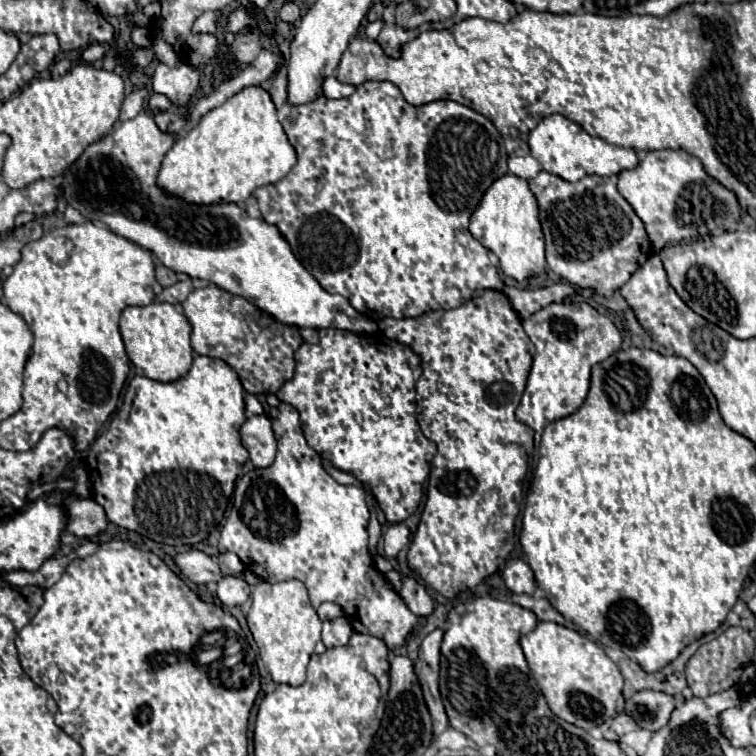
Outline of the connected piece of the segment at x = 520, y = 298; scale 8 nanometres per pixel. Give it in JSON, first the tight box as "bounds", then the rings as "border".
{"bounds":[503,283,573,317],"border":[[[555,283],[551,287],[543,289],[517,289],[517,287],[505,287],[503,293],[507,295],[511,307],[517,311],[519,317],[531,317],[539,309],[543,309],[549,303],[563,301],[573,293],[573,289],[565,283]]]}

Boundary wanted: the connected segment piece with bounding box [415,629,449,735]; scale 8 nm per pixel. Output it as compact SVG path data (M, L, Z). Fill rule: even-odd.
M443 629L431 631L419 647L419 659L415 661L415 671L423 687L425 703L429 707L431 719L433 719L433 733L439 735L449 727L443 701L439 695L439 649L441 649L441 639L443 639Z

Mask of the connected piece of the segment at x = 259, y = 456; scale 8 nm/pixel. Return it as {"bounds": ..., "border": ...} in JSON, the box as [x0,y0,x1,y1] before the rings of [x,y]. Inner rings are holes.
{"bounds":[241,415,277,469],"border":[[[265,415],[249,417],[241,427],[241,439],[245,449],[249,451],[251,463],[259,469],[265,469],[273,463],[277,441],[271,431],[271,423]]]}

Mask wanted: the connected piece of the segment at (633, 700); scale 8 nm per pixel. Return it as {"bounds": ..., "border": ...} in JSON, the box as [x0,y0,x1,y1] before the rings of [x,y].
{"bounds":[623,689,677,731],"border":[[[643,689],[643,691],[633,693],[625,701],[623,711],[627,715],[631,715],[641,729],[659,731],[669,721],[669,715],[673,713],[675,705],[677,705],[675,697],[671,697],[667,693]]]}

